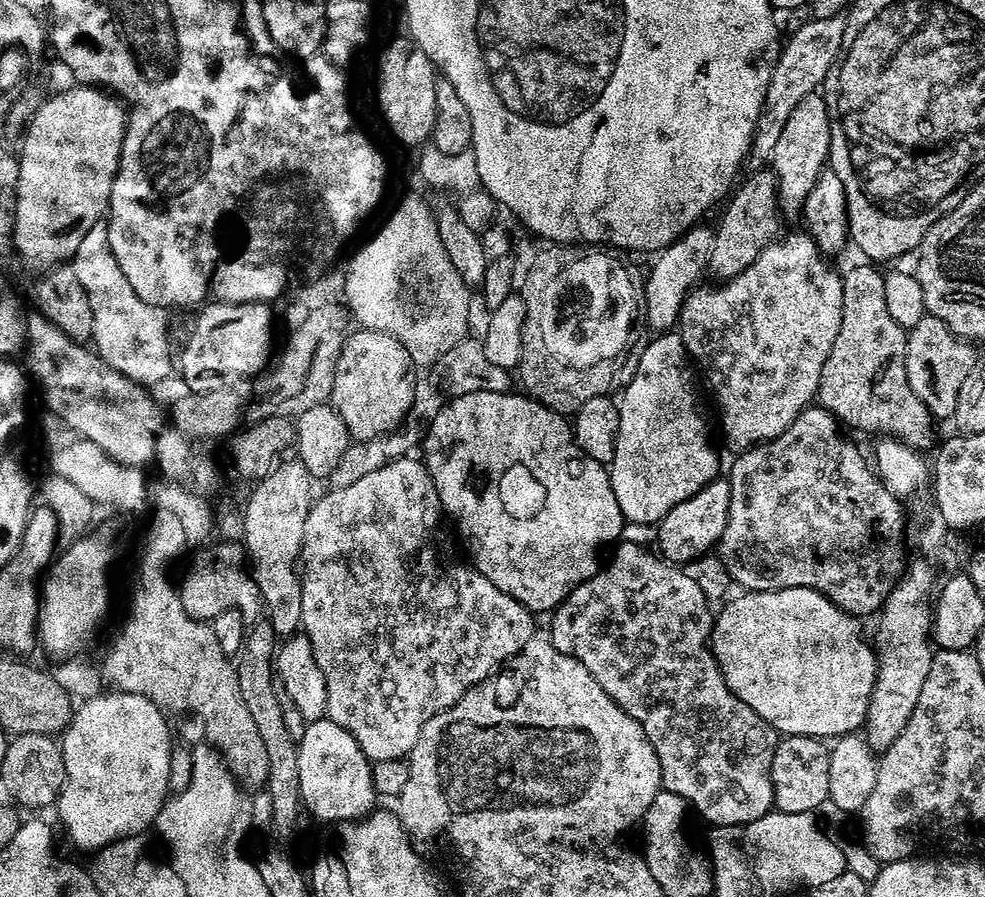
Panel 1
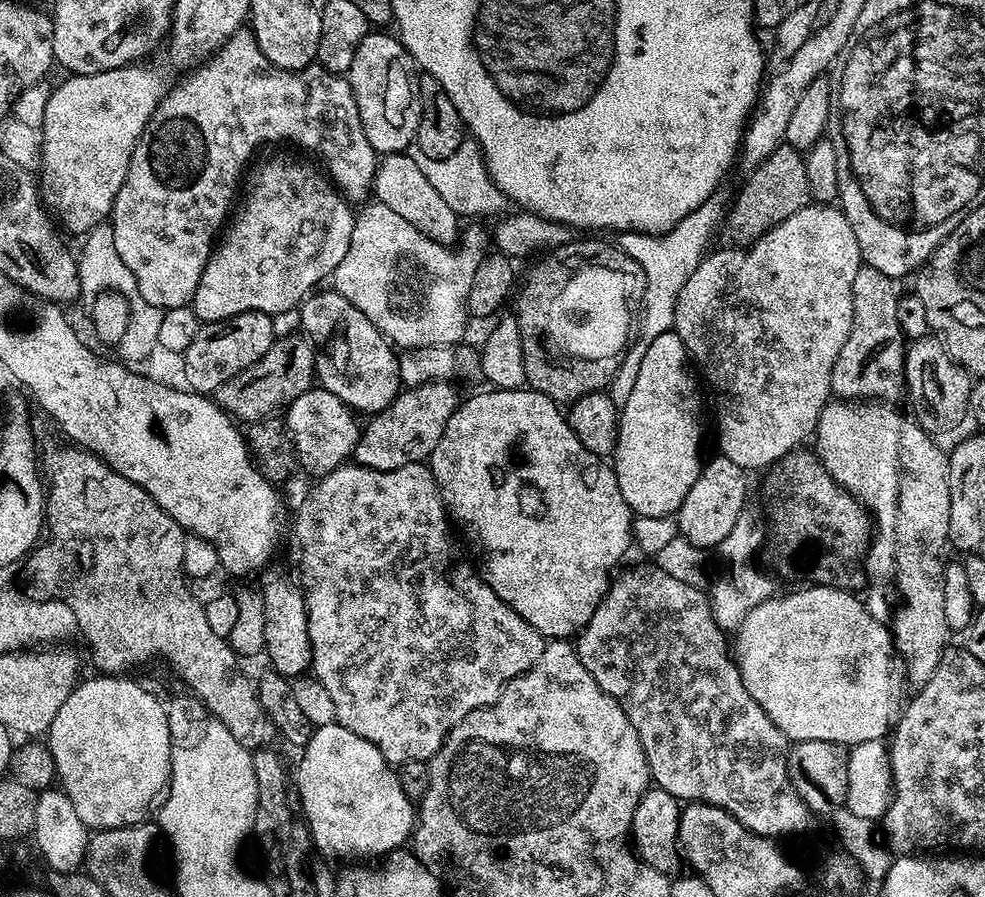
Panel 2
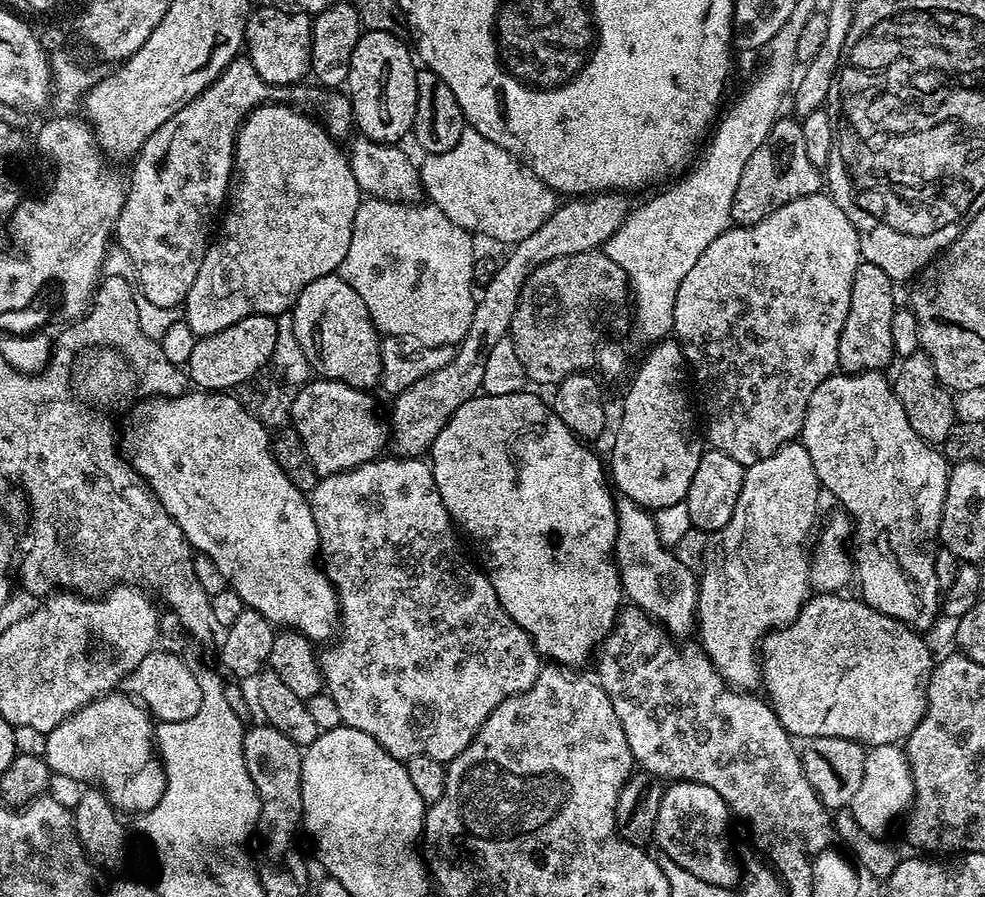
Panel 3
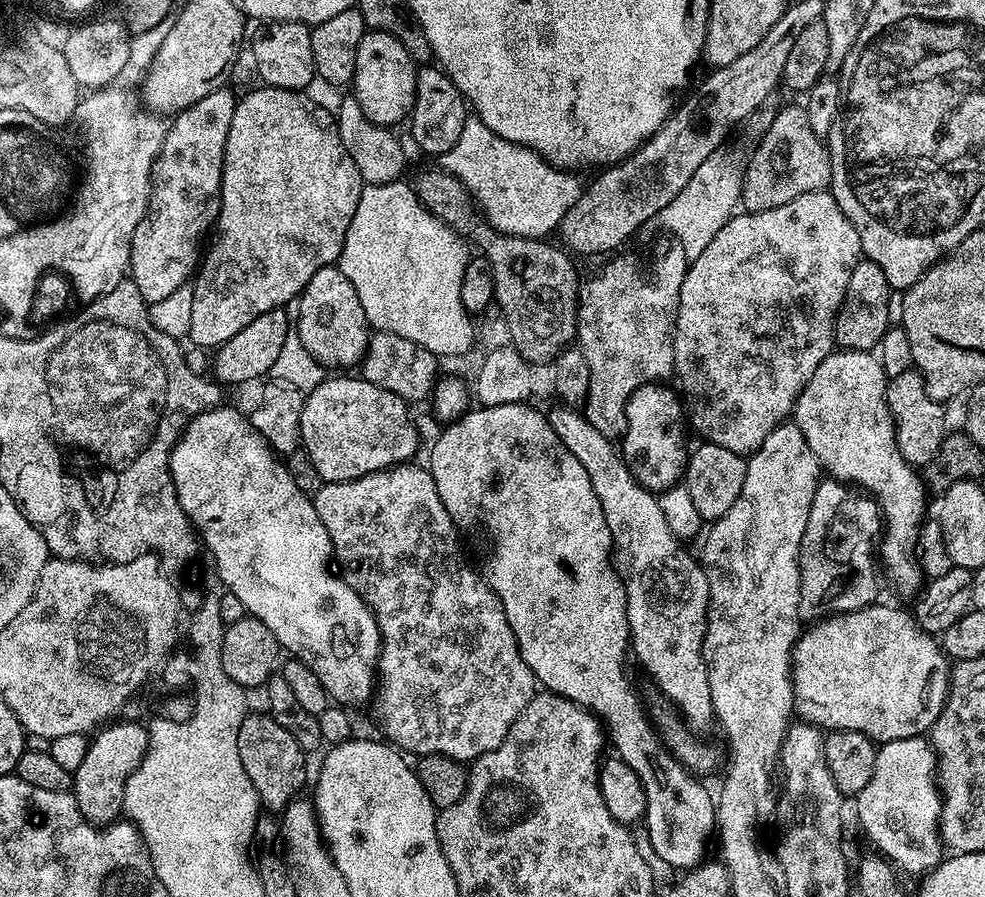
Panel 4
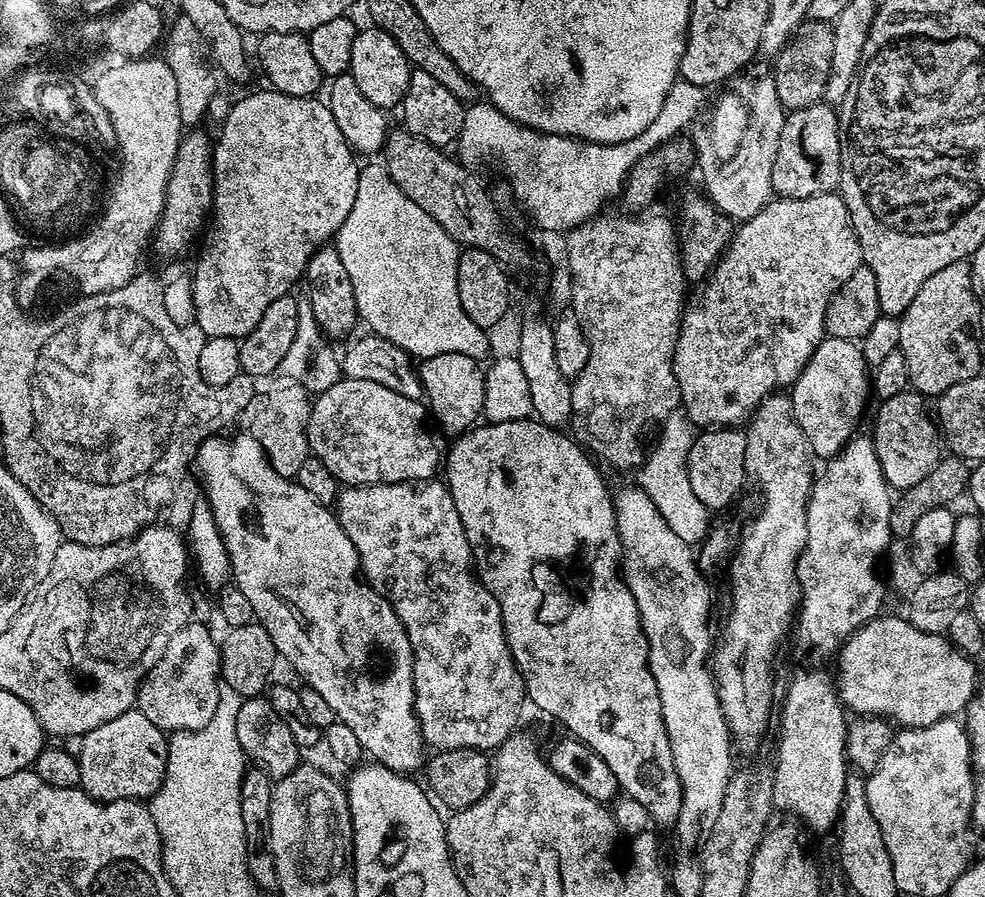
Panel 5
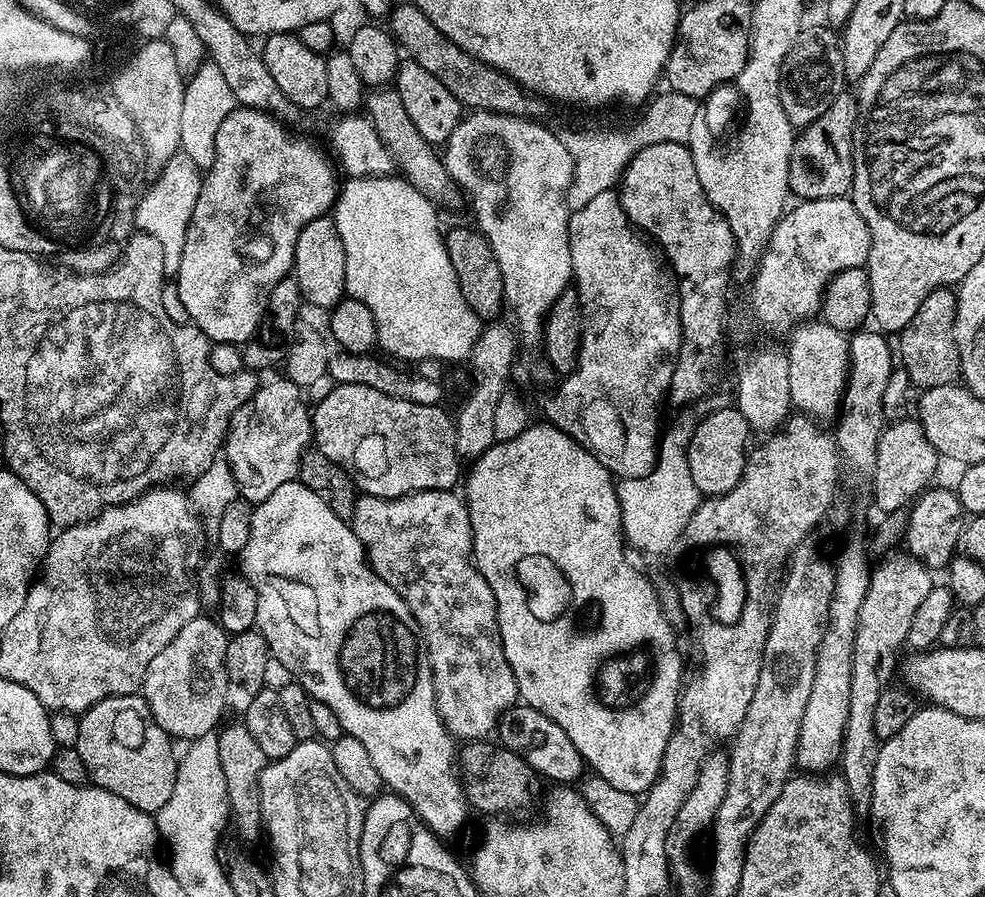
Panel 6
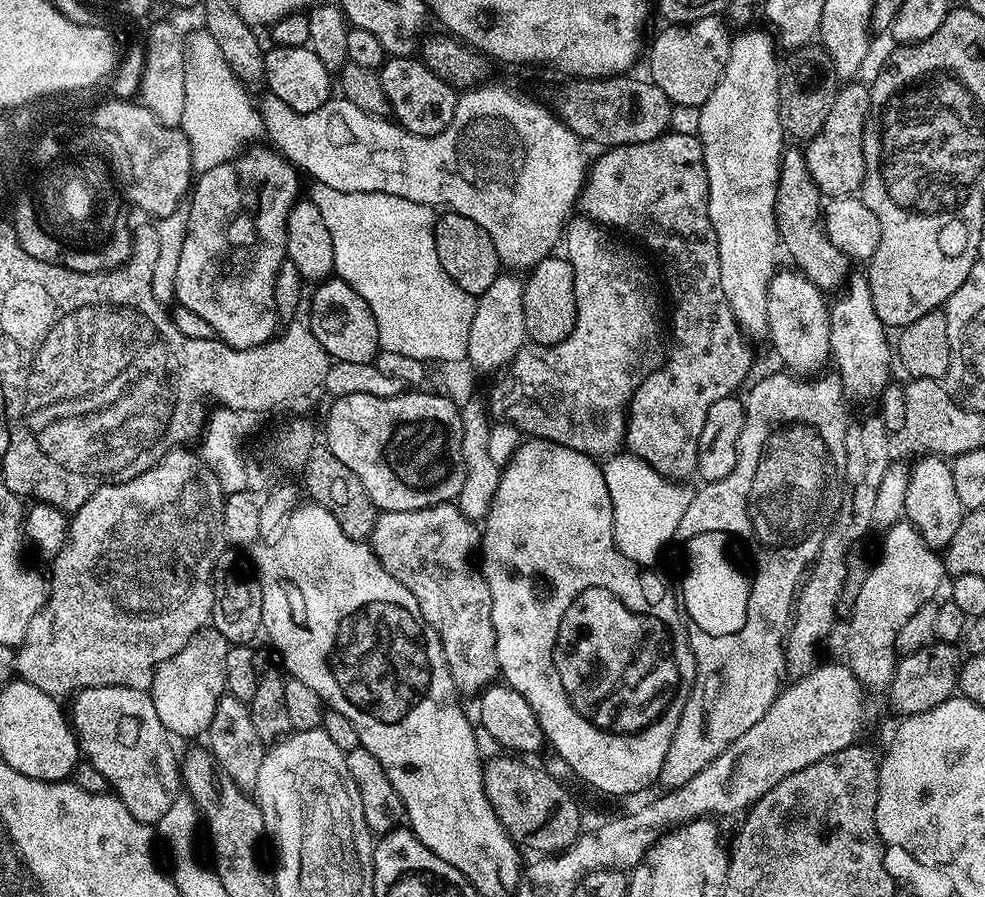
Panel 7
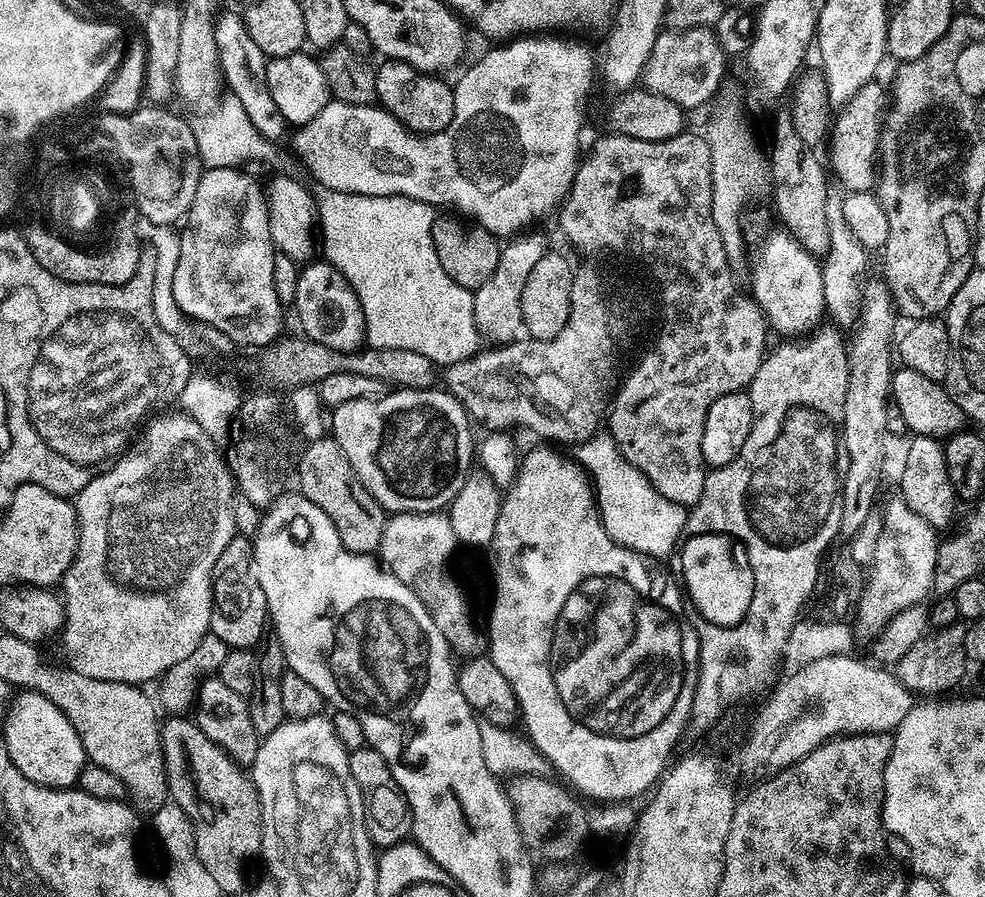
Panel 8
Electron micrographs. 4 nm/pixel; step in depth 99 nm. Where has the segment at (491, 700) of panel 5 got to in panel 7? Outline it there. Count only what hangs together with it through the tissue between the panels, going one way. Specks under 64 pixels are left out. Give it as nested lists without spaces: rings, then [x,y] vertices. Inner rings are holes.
[[[449,502],[447,504],[435,504],[429,508],[422,508],[420,510],[398,510],[397,512],[380,512],[374,522],[374,530],[370,537],[370,547],[379,558],[382,567],[392,575],[393,580],[402,582],[402,586],[406,586],[406,590],[410,590],[410,594],[414,594],[414,598],[418,598],[418,606],[422,610],[422,614],[426,618],[426,622],[430,626],[434,626],[434,630],[438,634],[438,638],[442,642],[442,650],[444,657],[448,663],[450,670],[450,678],[454,682],[457,693],[465,694],[464,692],[473,692],[479,694],[493,683],[498,676],[498,665],[496,663],[496,635],[494,634],[494,626],[492,625],[492,599],[490,598],[490,586],[486,586],[484,581],[484,573],[479,567],[472,565],[472,555],[477,555],[478,549],[482,544],[482,536],[478,531],[477,525],[469,520],[466,514],[457,507],[455,503]]]

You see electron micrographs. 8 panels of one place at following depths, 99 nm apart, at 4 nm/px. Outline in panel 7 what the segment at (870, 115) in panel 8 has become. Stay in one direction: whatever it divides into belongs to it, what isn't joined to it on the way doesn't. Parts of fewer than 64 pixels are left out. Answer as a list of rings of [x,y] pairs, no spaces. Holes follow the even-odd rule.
[[[849,81],[839,89],[825,124],[817,136],[807,141],[803,149],[806,166],[810,170],[810,178],[814,178],[821,193],[828,198],[855,195],[863,187],[865,178],[864,126],[868,119],[871,89],[858,81]]]

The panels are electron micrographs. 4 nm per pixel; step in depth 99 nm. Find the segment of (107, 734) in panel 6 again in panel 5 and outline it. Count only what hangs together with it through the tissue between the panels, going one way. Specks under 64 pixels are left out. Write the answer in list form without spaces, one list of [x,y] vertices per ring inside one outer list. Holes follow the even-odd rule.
[[[133,710],[126,714],[118,714],[118,718],[110,718],[110,722],[102,722],[102,726],[87,732],[79,743],[80,787],[84,789],[87,796],[100,800],[103,804],[115,800],[151,797],[158,782],[164,779],[164,770],[168,761],[168,736],[140,711]]]

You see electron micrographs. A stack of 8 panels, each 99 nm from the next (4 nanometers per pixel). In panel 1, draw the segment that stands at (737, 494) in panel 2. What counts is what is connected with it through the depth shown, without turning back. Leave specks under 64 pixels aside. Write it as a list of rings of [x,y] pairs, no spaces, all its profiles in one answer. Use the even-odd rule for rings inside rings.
[[[717,478],[696,496],[679,504],[674,510],[670,510],[670,514],[665,516],[658,525],[658,531],[660,531],[659,555],[663,556],[669,564],[677,566],[691,565],[701,556],[709,555],[719,545],[728,526],[731,494],[731,483],[727,479]]]

